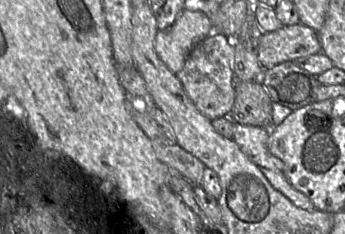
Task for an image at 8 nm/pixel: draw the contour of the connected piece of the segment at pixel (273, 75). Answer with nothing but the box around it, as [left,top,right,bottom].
[259,61,320,111]

